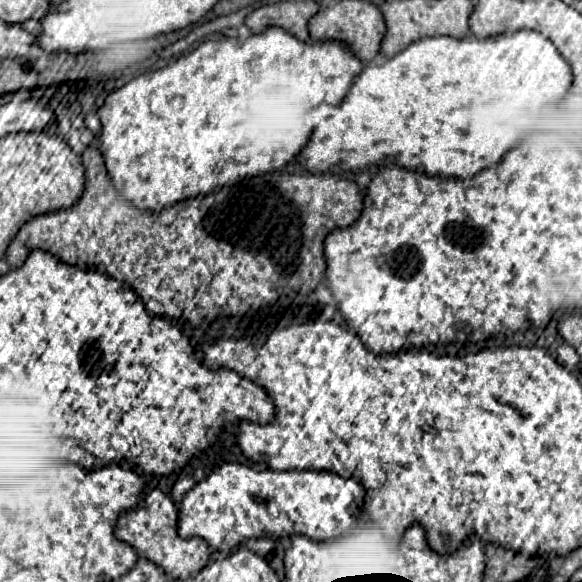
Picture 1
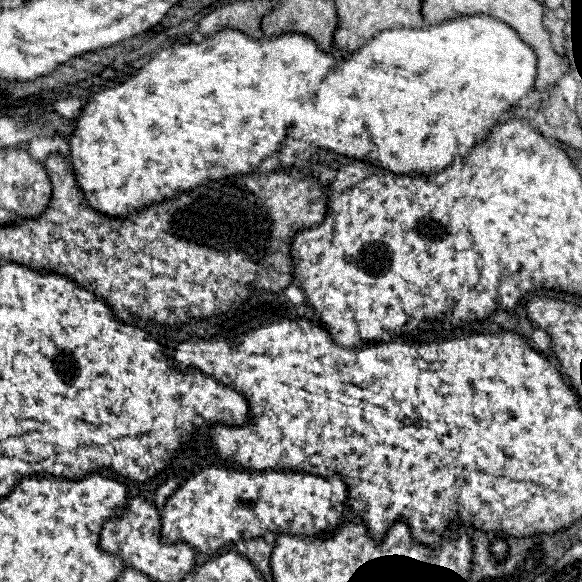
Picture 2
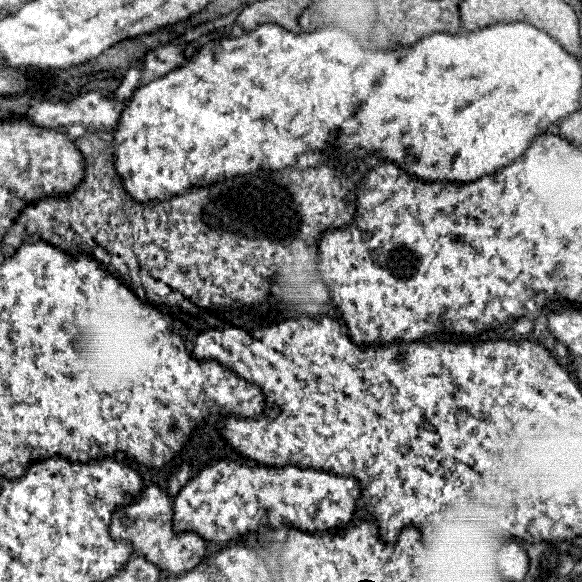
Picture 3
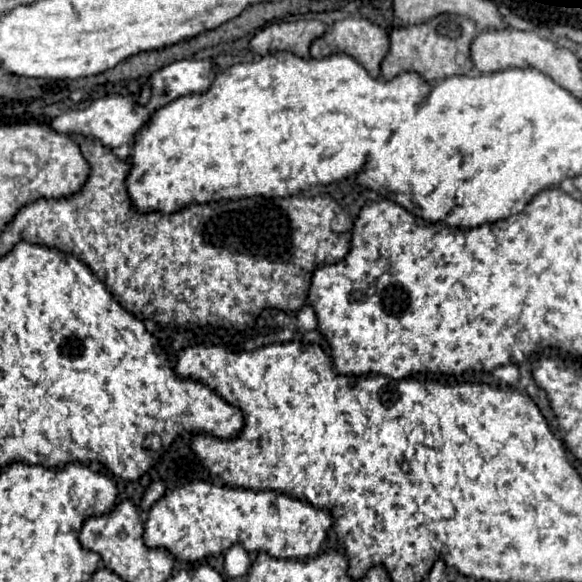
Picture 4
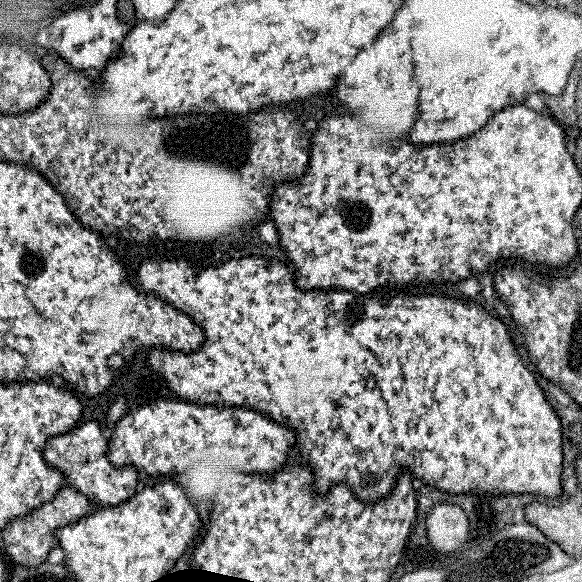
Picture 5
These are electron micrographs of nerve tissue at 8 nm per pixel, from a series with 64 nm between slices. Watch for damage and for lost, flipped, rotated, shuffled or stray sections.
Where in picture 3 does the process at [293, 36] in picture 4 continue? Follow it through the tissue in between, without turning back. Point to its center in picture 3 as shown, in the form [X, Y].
[284, 10]

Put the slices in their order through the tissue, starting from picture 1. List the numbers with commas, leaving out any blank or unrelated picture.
1, 2, 3, 4, 5

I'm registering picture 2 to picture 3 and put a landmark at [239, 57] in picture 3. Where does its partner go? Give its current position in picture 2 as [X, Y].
[198, 63]

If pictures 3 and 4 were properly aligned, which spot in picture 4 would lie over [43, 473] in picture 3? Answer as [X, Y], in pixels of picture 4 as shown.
[20, 479]

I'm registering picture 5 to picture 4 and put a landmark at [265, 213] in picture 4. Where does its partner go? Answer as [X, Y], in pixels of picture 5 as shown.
[228, 131]

